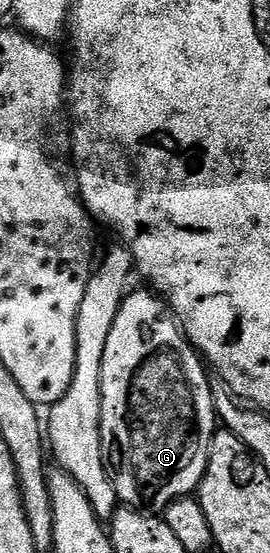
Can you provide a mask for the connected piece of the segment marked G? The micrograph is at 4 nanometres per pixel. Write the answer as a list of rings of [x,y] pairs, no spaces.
[[[129,292],[125,296],[114,327],[110,327],[110,339],[106,339],[106,355],[102,355],[100,442],[117,502],[129,509],[163,511],[178,498],[191,497],[199,490],[212,437],[218,432],[218,418],[212,406],[212,385],[205,362],[188,342],[172,310],[155,292],[147,292]]]

